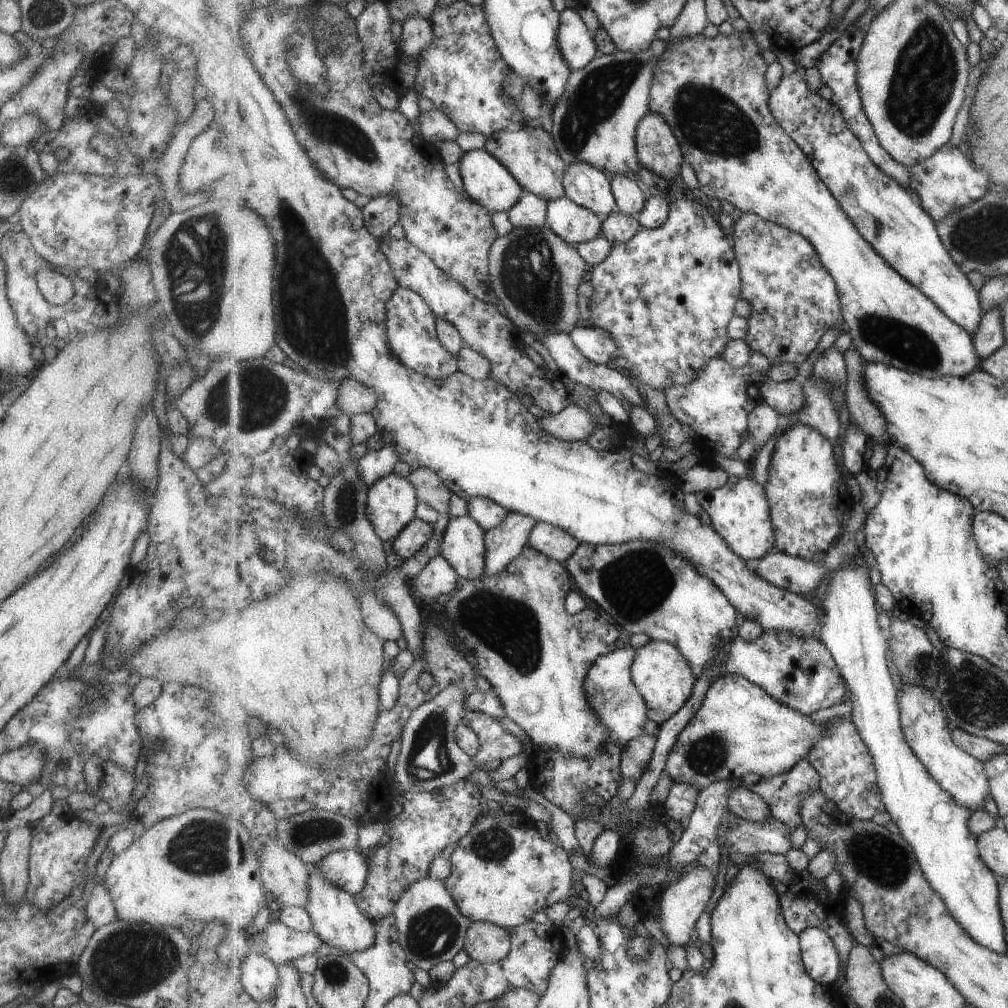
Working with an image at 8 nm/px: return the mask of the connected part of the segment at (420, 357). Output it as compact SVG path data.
M400 287L388 302L388 339L392 355L399 357L413 370L431 378L444 379L457 372L457 355L441 344L437 332L437 316L429 303L410 288Z

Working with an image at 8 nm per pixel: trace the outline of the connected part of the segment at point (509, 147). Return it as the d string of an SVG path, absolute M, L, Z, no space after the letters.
M521 126L519 130L502 130L492 134L485 142L485 148L496 156L524 186L547 202L566 196L564 176L569 164L559 154L557 143L551 132L542 127Z

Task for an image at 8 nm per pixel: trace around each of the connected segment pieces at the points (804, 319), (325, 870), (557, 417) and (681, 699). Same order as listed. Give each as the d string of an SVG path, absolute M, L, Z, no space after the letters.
M742 213L734 224L732 236L737 260L740 262L741 297L748 300L753 307L748 318L750 329L745 338L753 353L765 355L773 365L799 365L809 358L809 354L817 348L827 330L839 328L839 333L847 332L836 280L820 259L816 246L808 238L787 227L769 222L755 213Z
M358 848L333 851L313 866L318 866L322 877L352 895L360 893L367 882L369 865L366 852Z
M569 405L558 408L553 415L549 414L540 419L542 430L546 430L554 437L560 438L564 441L582 441L587 439L589 435L597 428L597 421L595 417L579 405Z
M653 640L638 649L636 660L633 661L632 677L648 706L648 718L654 720L659 727L688 704L688 700L692 697L693 687L697 681L688 658L685 658L685 655L677 646L668 642Z

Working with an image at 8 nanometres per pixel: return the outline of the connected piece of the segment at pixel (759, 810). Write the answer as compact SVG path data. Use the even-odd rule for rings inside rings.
M744 784L730 792L729 804L731 812L754 823L766 823L773 817L763 797Z

